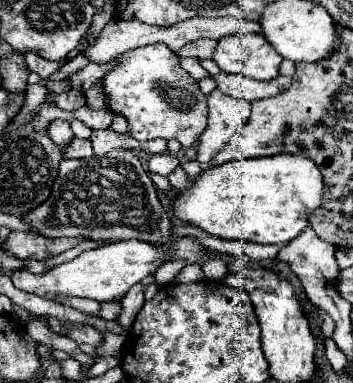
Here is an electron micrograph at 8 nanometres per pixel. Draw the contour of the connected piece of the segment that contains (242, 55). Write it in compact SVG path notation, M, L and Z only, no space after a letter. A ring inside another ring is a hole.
M234 34L218 40L212 60L224 72L242 74L254 80L276 78L282 58L262 34Z

